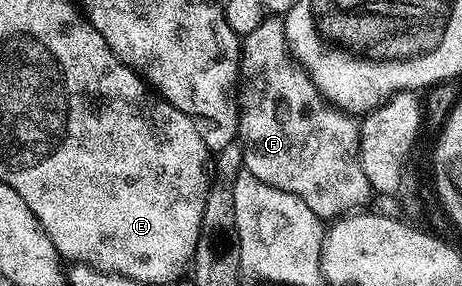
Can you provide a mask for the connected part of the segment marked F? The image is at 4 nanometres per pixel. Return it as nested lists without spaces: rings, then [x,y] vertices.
[[[267,16],[255,32],[241,38],[241,72],[237,92],[239,128],[237,142],[242,148],[244,173],[271,184],[283,192],[291,192],[322,220],[336,220],[354,212],[361,212],[375,191],[361,163],[361,128],[356,117],[326,103],[308,74],[291,59],[285,44],[285,20],[281,16]]]

